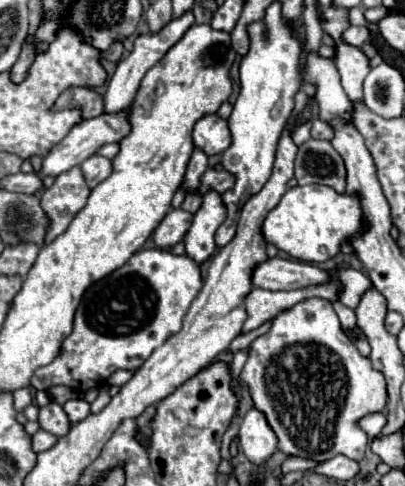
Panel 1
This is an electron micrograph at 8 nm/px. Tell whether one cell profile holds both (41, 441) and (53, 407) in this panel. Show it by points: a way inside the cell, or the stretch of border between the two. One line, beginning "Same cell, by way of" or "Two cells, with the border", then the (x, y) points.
Two cells, with the border (41, 428), (44, 431), (48, 431), (48, 433), (55, 435), (57, 438)

